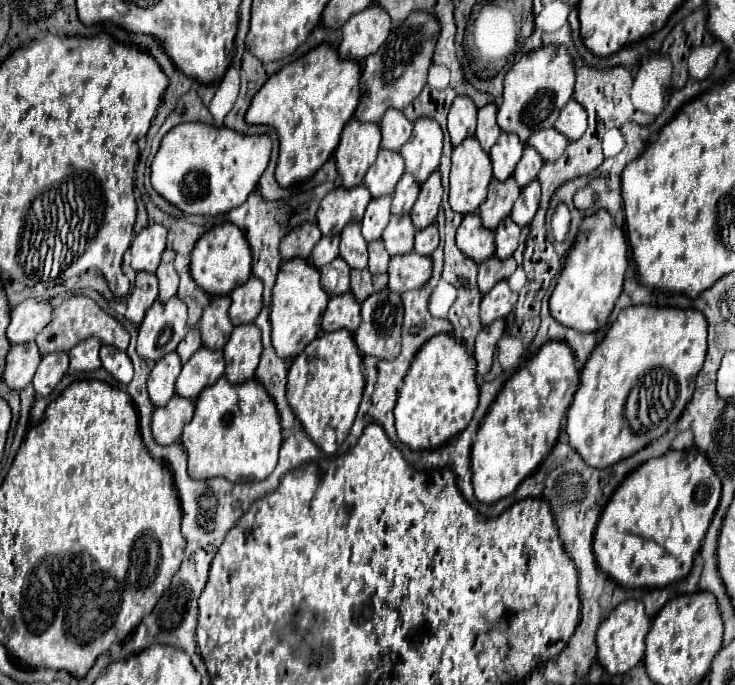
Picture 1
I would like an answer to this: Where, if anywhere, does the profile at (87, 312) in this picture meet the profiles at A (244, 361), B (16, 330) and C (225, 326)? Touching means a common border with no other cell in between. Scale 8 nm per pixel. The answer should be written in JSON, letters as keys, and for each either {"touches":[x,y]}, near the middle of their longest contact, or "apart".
{"A":"apart","B":{"touches":[45,325]},"C":"apart"}

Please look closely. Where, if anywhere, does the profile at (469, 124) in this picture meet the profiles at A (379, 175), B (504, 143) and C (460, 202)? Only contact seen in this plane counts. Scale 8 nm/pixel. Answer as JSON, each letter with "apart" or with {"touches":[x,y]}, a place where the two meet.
{"A":"apart","B":"apart","C":{"touches":[463,140]}}

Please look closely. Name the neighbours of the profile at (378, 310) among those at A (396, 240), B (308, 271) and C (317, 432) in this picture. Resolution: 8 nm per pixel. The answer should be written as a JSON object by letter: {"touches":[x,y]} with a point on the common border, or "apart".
{"A":"apart","B":"apart","C":{"touches":[356,346]}}

